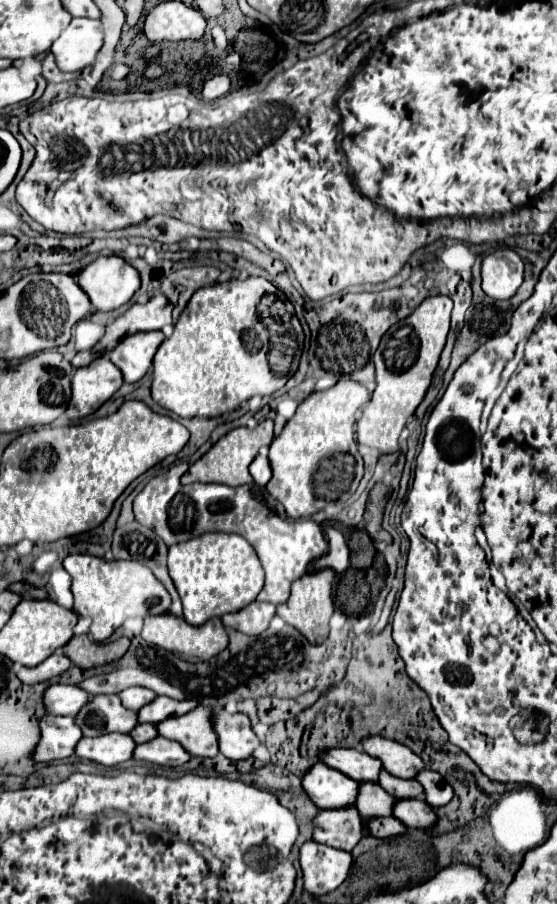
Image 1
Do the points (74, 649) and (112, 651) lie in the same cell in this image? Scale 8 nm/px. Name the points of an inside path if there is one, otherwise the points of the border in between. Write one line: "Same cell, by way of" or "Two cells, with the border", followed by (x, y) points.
Same cell, by way of (92, 656)

